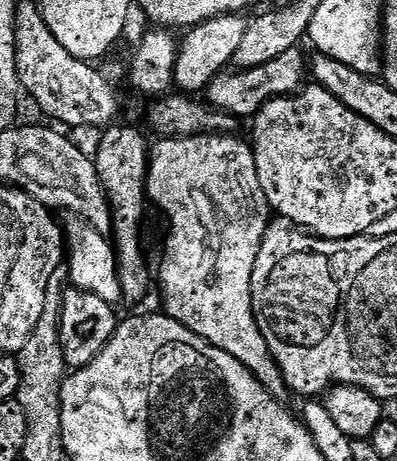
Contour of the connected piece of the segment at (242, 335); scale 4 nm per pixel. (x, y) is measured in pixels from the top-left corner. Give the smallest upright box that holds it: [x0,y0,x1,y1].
[146,132,289,399]

